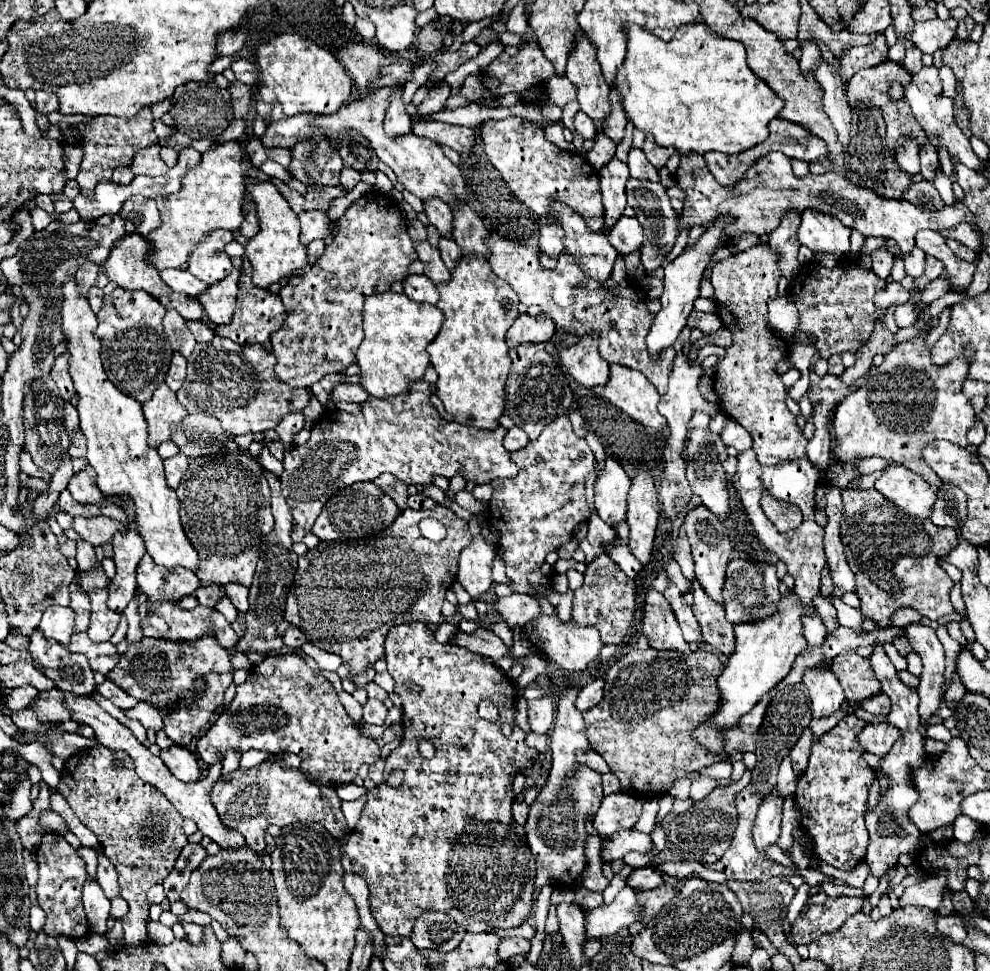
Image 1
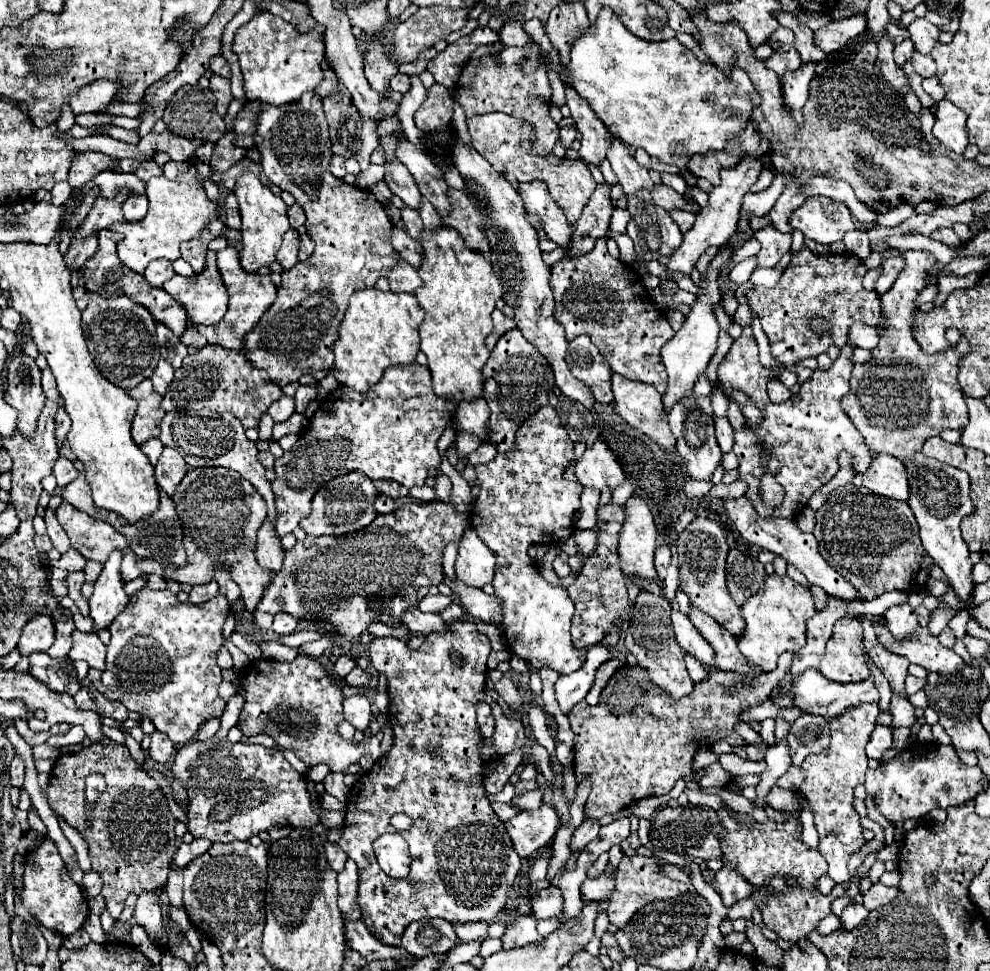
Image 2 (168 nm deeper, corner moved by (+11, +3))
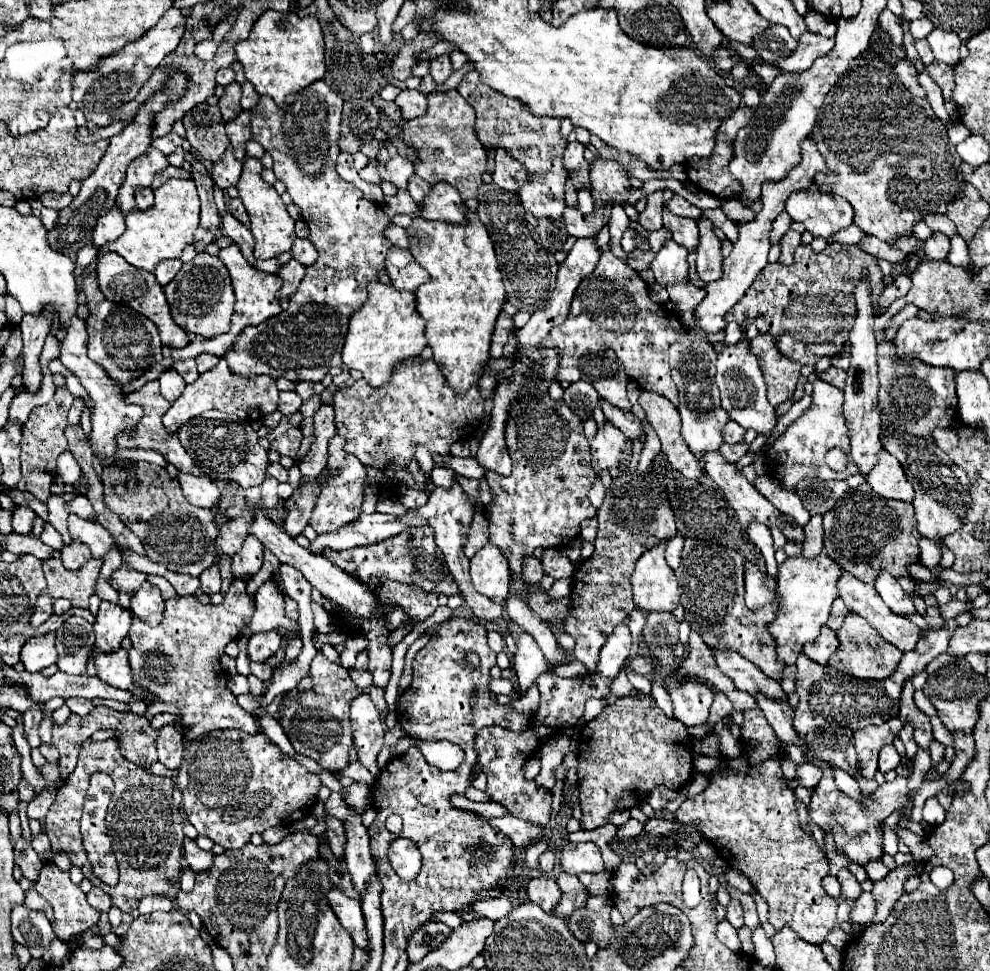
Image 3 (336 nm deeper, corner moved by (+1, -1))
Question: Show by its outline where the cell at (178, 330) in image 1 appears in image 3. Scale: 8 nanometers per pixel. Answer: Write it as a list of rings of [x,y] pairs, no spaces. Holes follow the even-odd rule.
[[[182,359],[174,363],[174,369],[184,377],[186,383],[194,383],[198,379],[198,369],[196,369],[196,361],[194,359]]]

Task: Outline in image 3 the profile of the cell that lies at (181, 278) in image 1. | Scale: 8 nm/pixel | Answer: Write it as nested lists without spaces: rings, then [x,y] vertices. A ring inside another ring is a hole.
[[[168,259],[168,261],[162,261],[162,263],[156,267],[154,275],[158,277],[158,283],[164,287],[164,285],[168,285],[170,279],[180,271],[180,267],[182,267],[182,261],[180,261],[180,259]]]

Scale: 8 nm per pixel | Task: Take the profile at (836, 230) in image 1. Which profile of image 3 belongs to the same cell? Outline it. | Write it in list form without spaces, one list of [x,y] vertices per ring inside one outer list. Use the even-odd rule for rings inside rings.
[[[810,187],[808,191],[800,191],[790,195],[786,203],[786,213],[802,223],[806,231],[814,237],[830,239],[836,231],[842,231],[852,225],[854,209],[846,203],[846,199],[830,193],[826,187]]]

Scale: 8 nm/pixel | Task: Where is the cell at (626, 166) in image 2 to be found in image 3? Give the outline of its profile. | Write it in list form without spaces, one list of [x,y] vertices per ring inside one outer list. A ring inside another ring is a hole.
[[[664,205],[662,217],[664,217],[664,227],[668,227],[672,231],[672,239],[676,243],[680,243],[682,247],[686,247],[688,251],[696,251],[696,247],[698,247],[698,227],[696,227],[696,221],[672,215],[666,209],[666,205]]]

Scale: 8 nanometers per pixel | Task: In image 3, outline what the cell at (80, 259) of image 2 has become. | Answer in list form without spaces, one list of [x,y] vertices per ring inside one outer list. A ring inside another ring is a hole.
[[[114,205],[104,217],[98,219],[92,243],[96,247],[102,247],[102,245],[106,245],[110,241],[116,241],[124,233],[124,227],[126,227],[124,215],[120,215],[120,211],[116,211],[116,205]]]

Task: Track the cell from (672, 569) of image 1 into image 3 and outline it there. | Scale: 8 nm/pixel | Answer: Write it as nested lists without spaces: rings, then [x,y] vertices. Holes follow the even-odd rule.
[[[676,535],[674,539],[668,541],[666,545],[666,561],[672,569],[678,569],[680,565],[680,553],[682,553],[682,545],[684,545],[684,537],[682,535]]]

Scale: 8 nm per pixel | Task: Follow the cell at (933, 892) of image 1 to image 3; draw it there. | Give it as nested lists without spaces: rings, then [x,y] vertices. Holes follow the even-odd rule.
[[[862,893],[858,899],[856,899],[856,905],[852,907],[850,911],[850,923],[858,923],[858,925],[864,925],[864,923],[870,923],[872,921],[872,915],[876,911],[876,903],[872,899],[870,893]]]

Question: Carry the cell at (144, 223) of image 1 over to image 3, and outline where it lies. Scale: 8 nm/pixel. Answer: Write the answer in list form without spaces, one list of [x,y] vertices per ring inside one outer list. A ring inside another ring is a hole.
[[[140,187],[140,191],[136,191],[134,199],[136,199],[138,209],[142,209],[142,211],[150,209],[154,205],[154,193],[152,193],[150,187]]]

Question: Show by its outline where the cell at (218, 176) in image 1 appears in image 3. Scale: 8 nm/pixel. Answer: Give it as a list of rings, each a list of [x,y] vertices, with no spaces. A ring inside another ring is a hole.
[[[170,179],[158,189],[154,189],[154,201],[156,203],[152,209],[136,209],[132,211],[132,215],[126,215],[126,231],[116,241],[100,247],[98,253],[102,255],[114,251],[120,257],[124,257],[130,265],[144,271],[154,271],[162,259],[180,257],[182,249],[192,243],[200,219],[200,199],[196,193],[196,185],[192,179]]]

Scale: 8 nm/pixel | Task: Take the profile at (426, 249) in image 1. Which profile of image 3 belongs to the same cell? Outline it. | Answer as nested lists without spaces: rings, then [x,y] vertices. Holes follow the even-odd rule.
[[[388,225],[386,229],[384,229],[384,237],[392,243],[392,245],[398,245],[398,247],[404,247],[404,249],[408,249],[408,237],[406,237],[406,231],[402,229],[402,227],[398,227],[398,225]]]

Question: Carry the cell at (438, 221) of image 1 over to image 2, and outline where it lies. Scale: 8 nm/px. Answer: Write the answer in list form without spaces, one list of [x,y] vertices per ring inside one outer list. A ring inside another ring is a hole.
[[[386,163],[386,175],[384,181],[392,189],[394,195],[398,195],[410,209],[420,209],[422,195],[418,191],[418,185],[414,183],[414,177],[402,163]]]

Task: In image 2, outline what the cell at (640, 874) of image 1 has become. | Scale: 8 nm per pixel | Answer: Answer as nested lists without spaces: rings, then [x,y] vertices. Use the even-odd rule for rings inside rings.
[[[600,875],[594,879],[586,879],[582,883],[582,901],[600,901],[600,899],[608,899],[614,891],[614,875]]]

